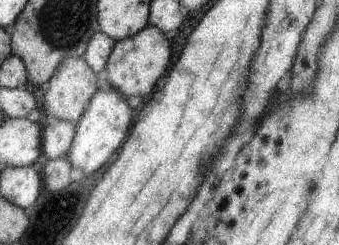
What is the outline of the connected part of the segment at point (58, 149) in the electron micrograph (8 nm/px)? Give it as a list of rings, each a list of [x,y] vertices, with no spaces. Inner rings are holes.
[[[45,116],[41,123],[45,125],[44,152],[48,159],[68,155],[75,135],[76,124],[55,116]]]

